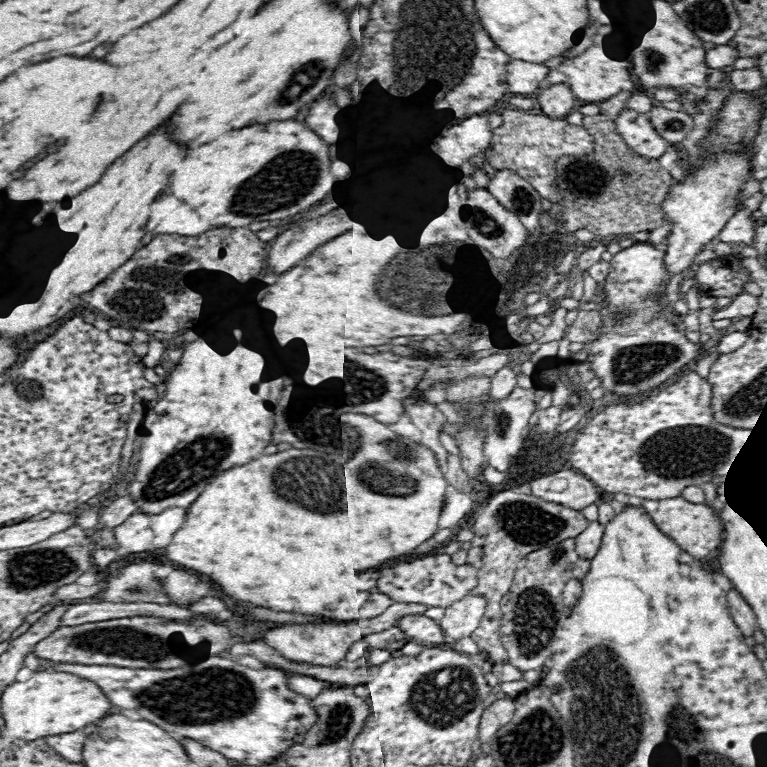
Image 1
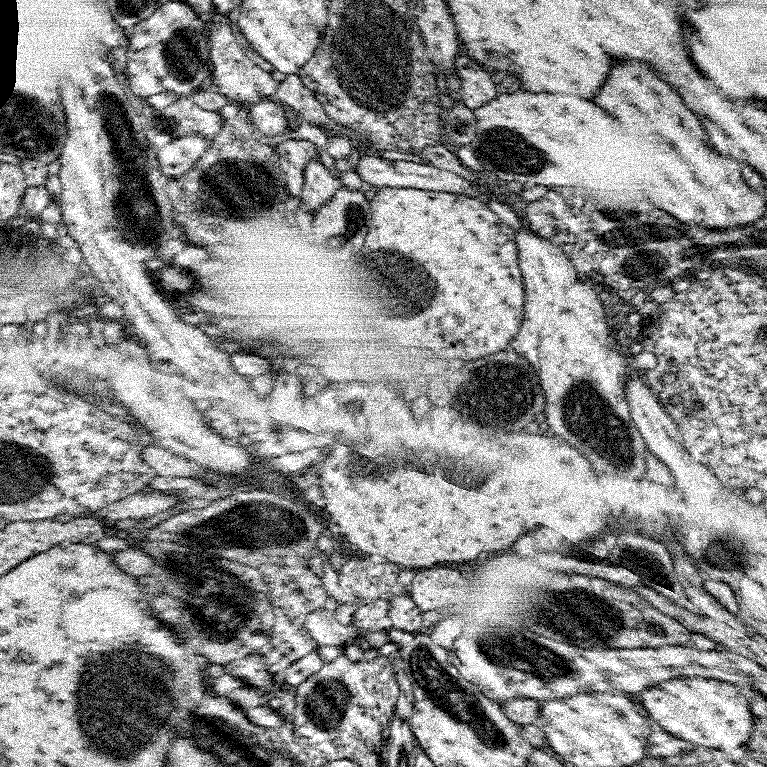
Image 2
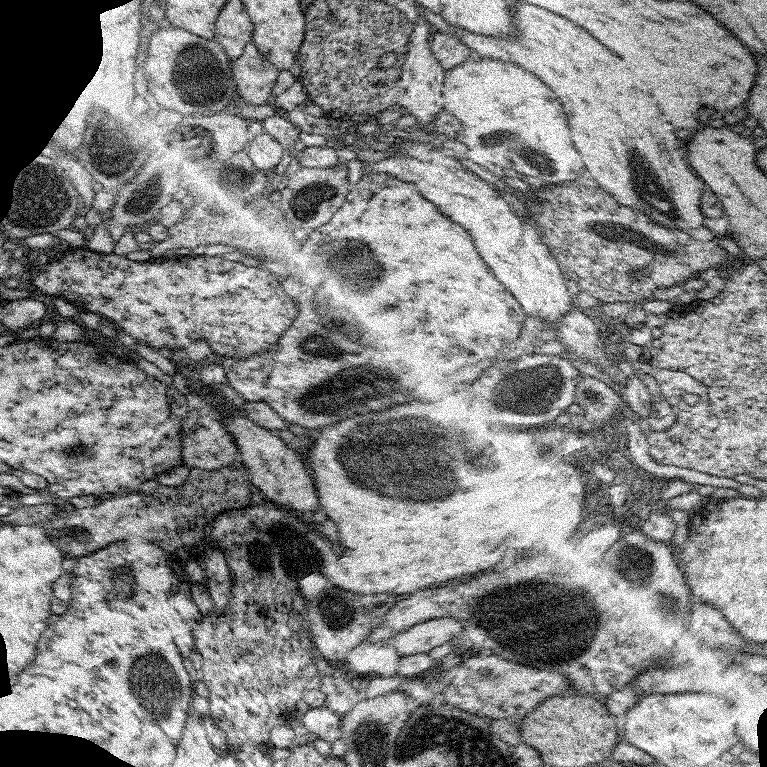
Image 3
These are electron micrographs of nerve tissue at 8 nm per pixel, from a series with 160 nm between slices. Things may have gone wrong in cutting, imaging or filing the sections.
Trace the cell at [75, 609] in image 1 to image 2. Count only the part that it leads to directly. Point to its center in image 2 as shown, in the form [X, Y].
[714, 627]

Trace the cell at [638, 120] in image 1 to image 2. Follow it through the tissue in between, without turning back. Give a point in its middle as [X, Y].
[173, 161]

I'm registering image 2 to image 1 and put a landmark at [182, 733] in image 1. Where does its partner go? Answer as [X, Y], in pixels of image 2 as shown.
[547, 698]

